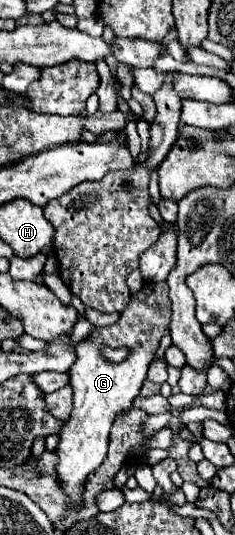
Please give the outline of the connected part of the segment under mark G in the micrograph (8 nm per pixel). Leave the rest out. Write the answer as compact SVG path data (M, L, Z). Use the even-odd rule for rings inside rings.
M157 282L133 294L131 302L113 326L95 326L93 332L77 344L77 362L69 370L69 384L75 392L73 414L69 422L63 424L59 432L61 442L57 446L57 476L65 486L67 494L71 494L73 502L81 504L81 492L87 474L103 464L107 456L109 430L115 422L115 416L131 408L133 398L139 394L141 384L147 376L147 368L159 348L159 342L169 332L169 318L171 300L167 296L167 282ZM105 348L123 348L127 350L127 356L121 362L109 362L103 356Z

